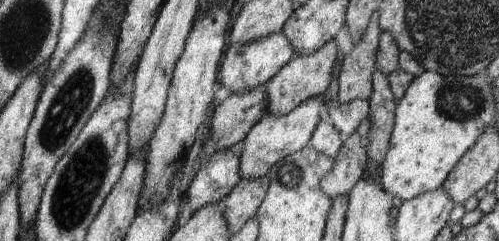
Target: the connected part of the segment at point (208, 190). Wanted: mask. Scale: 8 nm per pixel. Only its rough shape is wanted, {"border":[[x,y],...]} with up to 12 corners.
{"border":[[240,146],[215,152],[186,197],[193,214],[241,181]]}

